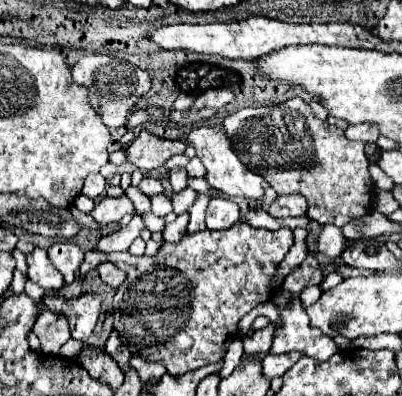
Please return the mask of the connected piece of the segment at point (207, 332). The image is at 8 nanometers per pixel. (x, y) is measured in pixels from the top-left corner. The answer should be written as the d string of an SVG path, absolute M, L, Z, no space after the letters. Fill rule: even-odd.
M238 221L222 231L200 231L194 235L184 235L180 243L164 243L162 249L148 257L134 257L128 251L124 253L100 253L88 251L82 263L100 263L114 261L122 271L126 271L126 281L116 291L114 297L114 329L120 333L124 345L130 347L132 353L138 353L144 345L166 345L166 355L172 351L172 359L162 359L168 373L180 377L188 371L196 371L204 365L218 363L228 345L232 343L240 319L250 313L256 305L272 299L272 273L276 273L276 265L284 259L288 249L292 247L292 231L278 229L254 229L246 221Z

